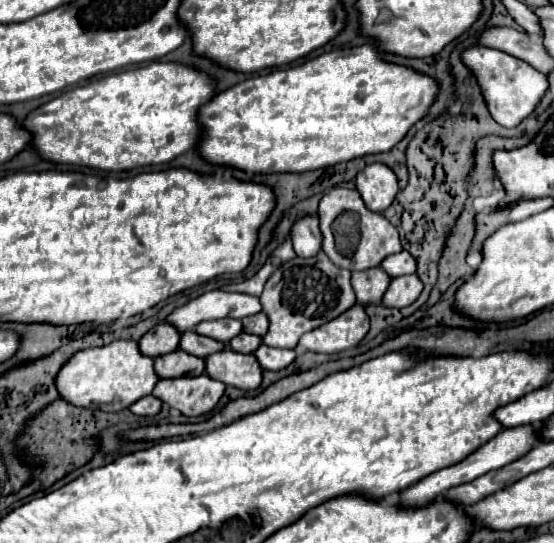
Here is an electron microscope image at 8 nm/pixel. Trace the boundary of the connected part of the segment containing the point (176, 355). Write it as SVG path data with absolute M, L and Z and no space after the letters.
M176 349L174 353L166 353L154 359L154 369L162 379L168 377L196 377L202 375L206 369L206 359L190 355L182 349Z

